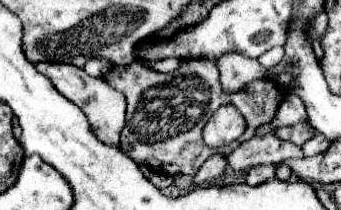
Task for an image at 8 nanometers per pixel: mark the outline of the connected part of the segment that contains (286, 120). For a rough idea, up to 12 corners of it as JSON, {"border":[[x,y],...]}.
{"border":[[286,94],[274,120],[258,128],[262,136],[276,126],[304,122],[306,112],[300,98]]}

